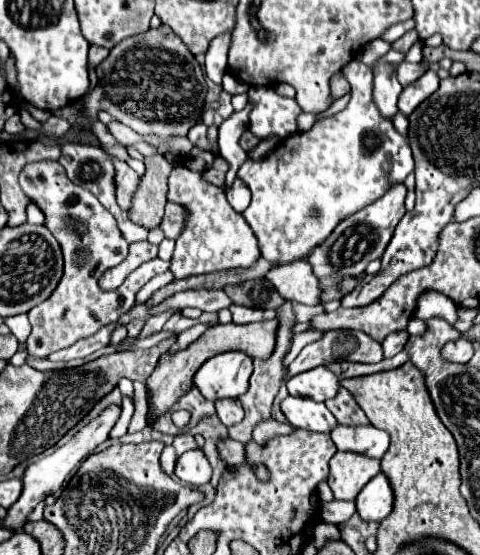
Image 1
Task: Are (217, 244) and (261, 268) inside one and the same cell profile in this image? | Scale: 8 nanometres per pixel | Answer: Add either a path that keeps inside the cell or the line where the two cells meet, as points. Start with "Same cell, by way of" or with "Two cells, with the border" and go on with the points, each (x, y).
Two cells, with the border (175, 279), (184, 279), (198, 274), (209, 274), (231, 269), (248, 269), (255, 266), (261, 257)

